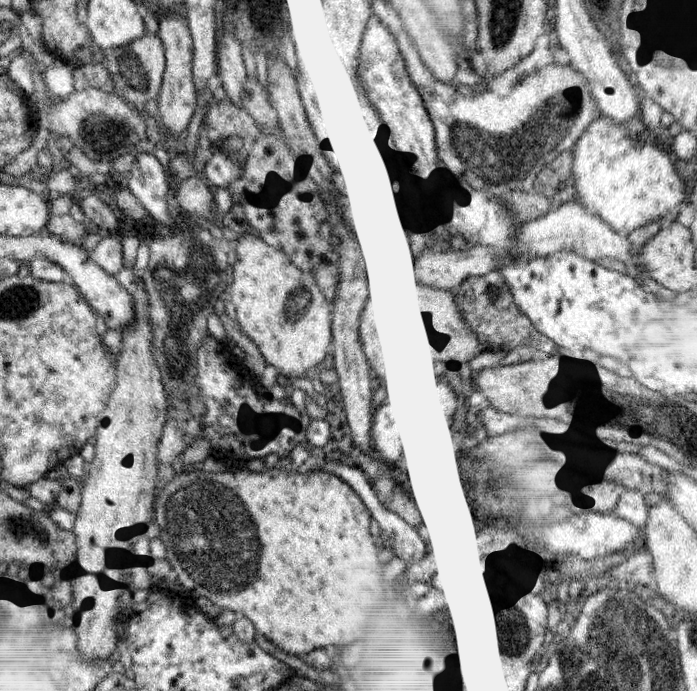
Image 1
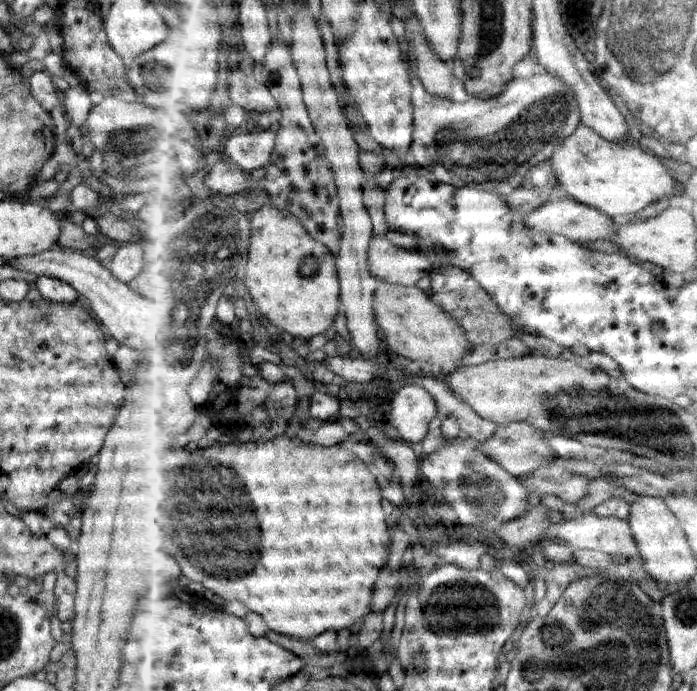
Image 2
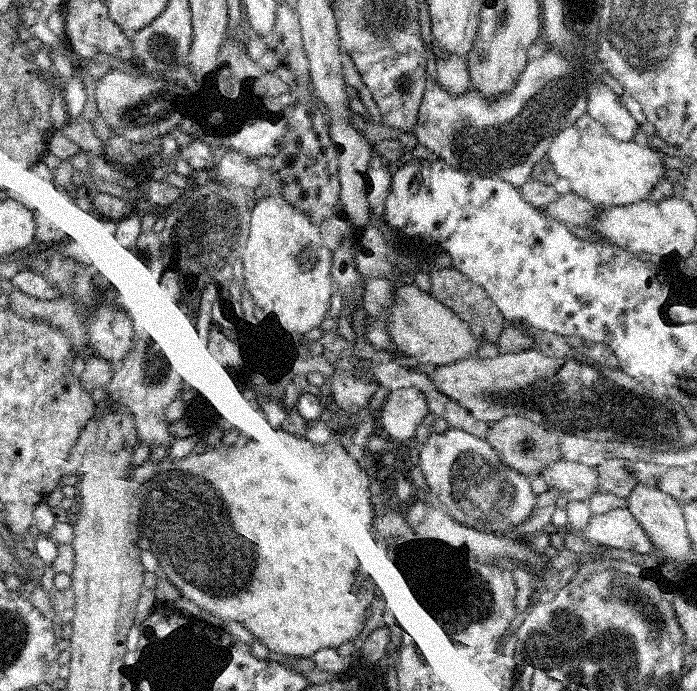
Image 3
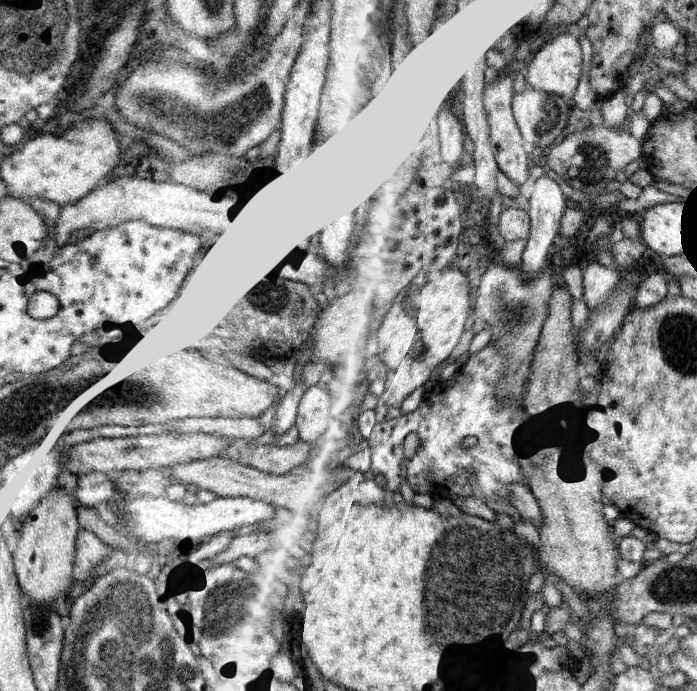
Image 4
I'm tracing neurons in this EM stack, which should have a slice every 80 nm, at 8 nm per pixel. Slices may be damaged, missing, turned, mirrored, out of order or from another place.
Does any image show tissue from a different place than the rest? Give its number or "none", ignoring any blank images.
none

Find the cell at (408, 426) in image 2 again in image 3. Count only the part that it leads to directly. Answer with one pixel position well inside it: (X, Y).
(404, 410)

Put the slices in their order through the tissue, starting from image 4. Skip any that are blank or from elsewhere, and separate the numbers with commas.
4, 1, 2, 3

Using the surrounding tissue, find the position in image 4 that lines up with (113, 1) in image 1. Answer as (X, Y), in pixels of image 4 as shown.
(555, 49)

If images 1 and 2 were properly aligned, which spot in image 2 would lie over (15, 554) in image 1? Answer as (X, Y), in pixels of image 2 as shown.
(20, 570)

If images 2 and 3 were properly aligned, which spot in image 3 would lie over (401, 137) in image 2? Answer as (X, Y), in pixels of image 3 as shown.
(409, 123)

